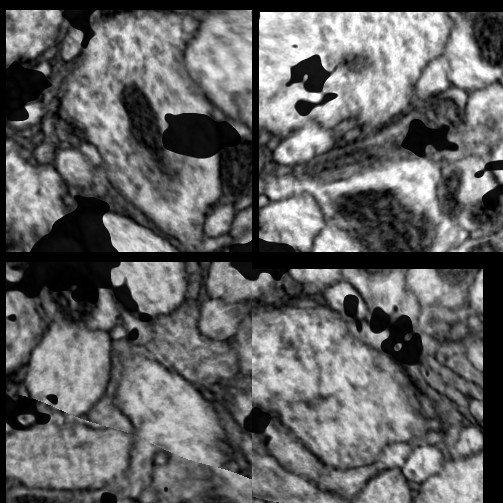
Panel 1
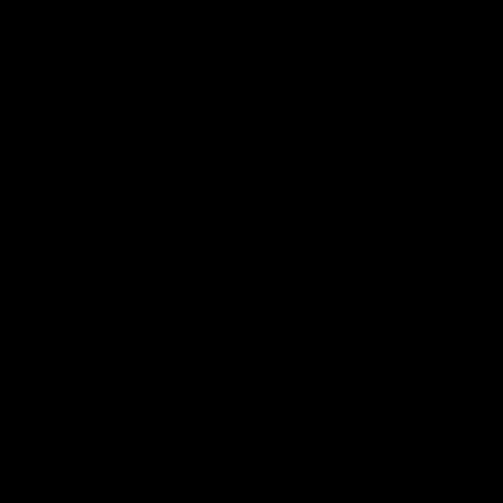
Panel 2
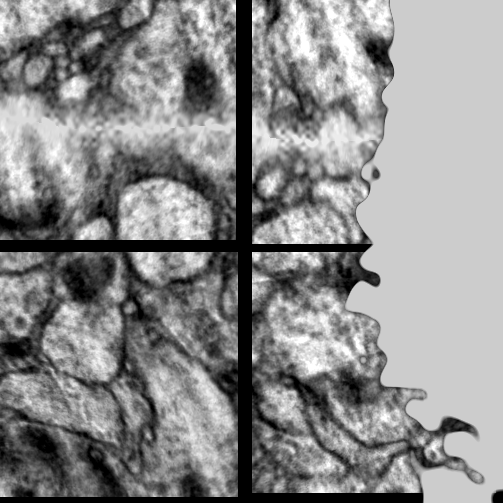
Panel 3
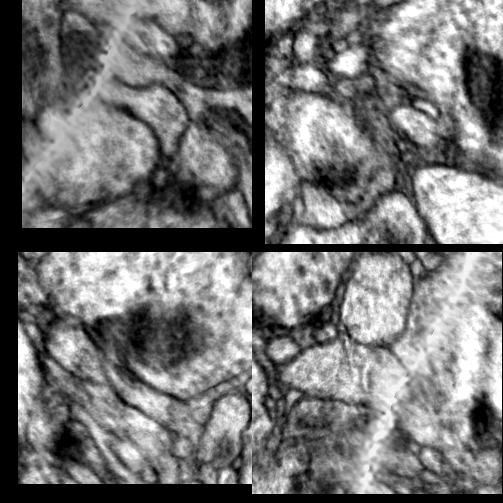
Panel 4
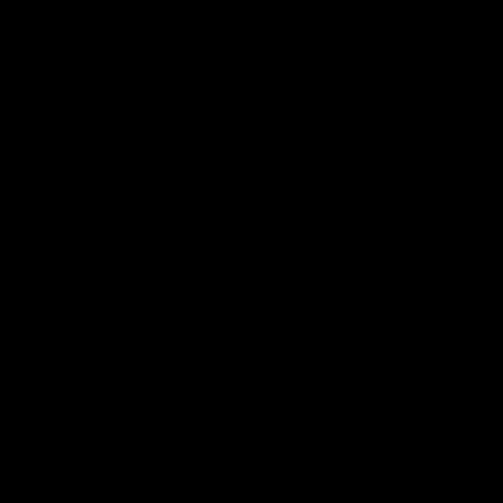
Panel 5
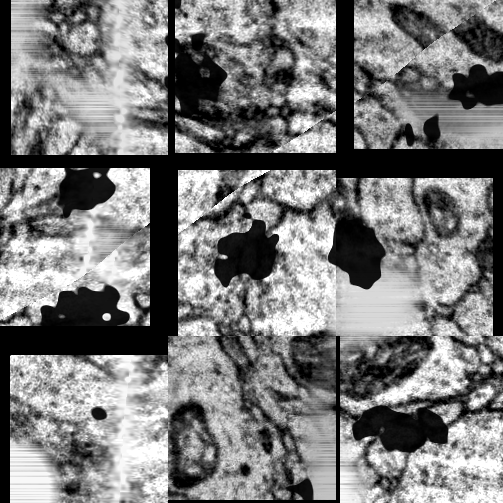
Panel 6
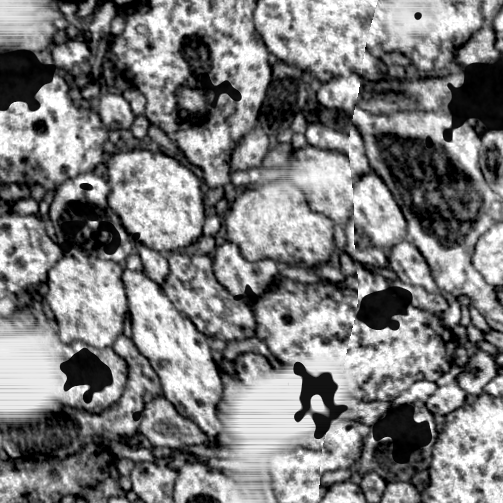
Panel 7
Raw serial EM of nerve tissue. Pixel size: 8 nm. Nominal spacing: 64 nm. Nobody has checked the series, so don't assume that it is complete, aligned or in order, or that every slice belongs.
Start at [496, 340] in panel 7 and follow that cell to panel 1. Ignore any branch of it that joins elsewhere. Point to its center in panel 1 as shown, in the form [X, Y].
[473, 390]

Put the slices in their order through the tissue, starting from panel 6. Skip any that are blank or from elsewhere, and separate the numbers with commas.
6, 4, 3, 1, 7

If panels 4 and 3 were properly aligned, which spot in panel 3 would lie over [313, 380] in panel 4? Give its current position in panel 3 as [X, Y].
[26, 402]

